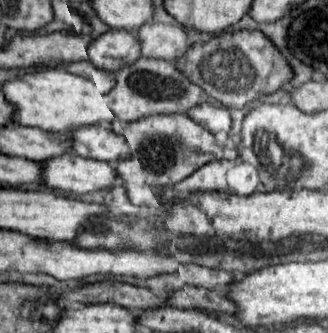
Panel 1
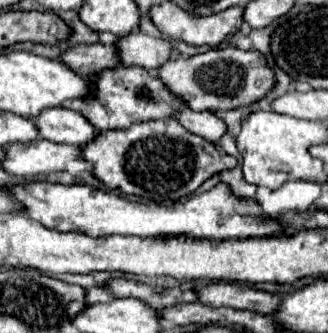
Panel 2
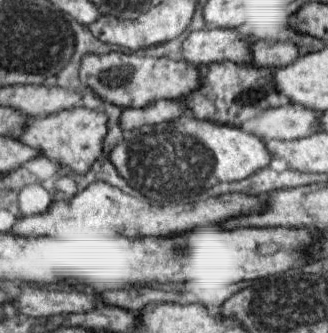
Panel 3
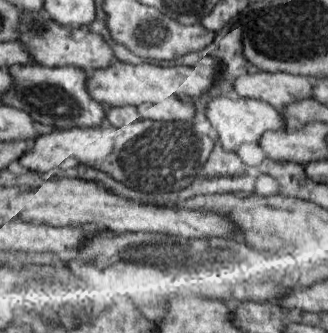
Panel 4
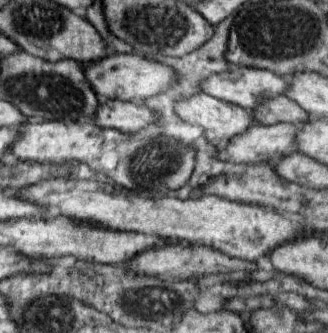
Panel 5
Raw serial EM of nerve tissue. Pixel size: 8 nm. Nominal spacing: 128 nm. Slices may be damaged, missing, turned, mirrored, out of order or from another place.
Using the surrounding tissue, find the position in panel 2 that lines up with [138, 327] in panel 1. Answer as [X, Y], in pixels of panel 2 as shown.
[132, 315]

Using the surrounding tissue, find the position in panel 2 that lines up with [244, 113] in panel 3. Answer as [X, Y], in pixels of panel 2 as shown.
[83, 113]

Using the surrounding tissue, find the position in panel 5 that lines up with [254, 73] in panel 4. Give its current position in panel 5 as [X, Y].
[251, 78]

